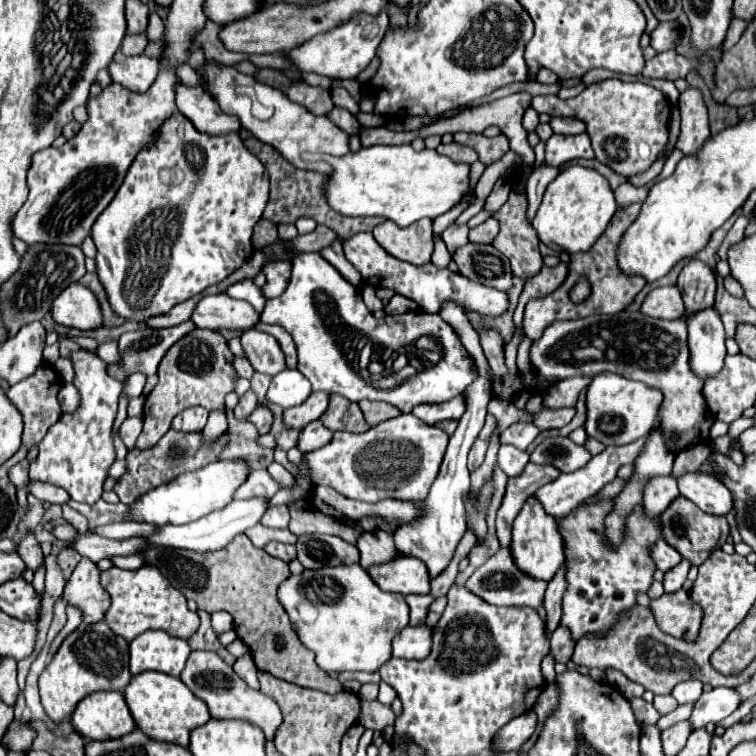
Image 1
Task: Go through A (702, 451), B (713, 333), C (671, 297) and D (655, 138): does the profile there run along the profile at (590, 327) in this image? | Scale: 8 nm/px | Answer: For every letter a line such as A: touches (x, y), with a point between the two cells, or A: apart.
A: touches (692, 447)
B: touches (689, 354)
C: touches (659, 318)
D: apart

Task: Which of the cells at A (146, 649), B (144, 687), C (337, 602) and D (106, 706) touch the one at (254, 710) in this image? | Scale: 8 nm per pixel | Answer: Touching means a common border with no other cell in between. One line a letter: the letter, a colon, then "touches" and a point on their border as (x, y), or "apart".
A: touches (185, 663)
B: touches (195, 696)
C: apart
D: apart

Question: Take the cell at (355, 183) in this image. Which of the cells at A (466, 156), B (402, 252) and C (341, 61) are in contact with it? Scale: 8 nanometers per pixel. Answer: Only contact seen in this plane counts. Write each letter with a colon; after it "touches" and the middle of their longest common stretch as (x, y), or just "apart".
A: touches (451, 158)
B: touches (410, 224)
C: apart

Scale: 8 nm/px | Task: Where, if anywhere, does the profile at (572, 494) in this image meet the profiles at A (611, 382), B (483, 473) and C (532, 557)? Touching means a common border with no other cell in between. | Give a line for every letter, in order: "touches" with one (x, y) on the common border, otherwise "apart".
A: touches (626, 444)
B: apart
C: touches (543, 507)

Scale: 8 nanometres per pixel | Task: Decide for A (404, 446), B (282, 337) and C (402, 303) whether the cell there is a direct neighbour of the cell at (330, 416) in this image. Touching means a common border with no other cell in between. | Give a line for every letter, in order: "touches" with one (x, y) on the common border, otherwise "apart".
A: touches (350, 432)
B: apart
C: apart

